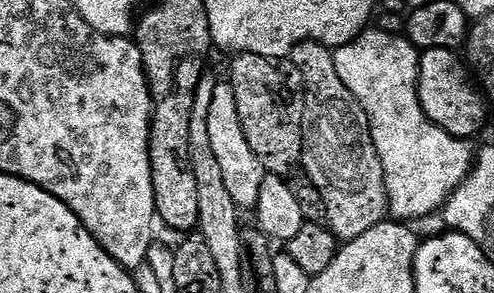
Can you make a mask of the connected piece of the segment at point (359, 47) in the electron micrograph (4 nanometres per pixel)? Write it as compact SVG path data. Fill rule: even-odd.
M378 28L368 29L366 32L359 35L358 38L347 42L344 46L338 47L334 51L335 63L337 64L337 76L341 76L341 84L345 84L345 88L349 88L349 92L353 92L353 96L361 104L361 108L365 108L365 112L369 116L369 124L371 125L371 135L373 136L373 144L377 148L377 156L383 165L385 176L385 184L387 185L387 205L389 214L395 220L411 220L407 218L427 218L431 213L442 211L447 197L452 194L462 182L467 178L468 172L471 171L473 165L473 149L472 143L462 138L455 138L449 132L445 132L437 124L433 124L427 118L427 113L421 108L419 103L419 59L420 51L415 49L415 46L407 41L406 37L397 34L386 34Z

